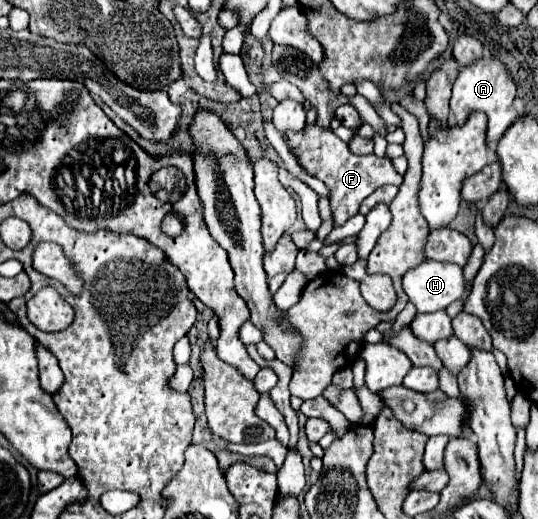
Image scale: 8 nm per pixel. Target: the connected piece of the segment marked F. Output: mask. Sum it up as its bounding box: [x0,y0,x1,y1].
[287,126,403,226]

